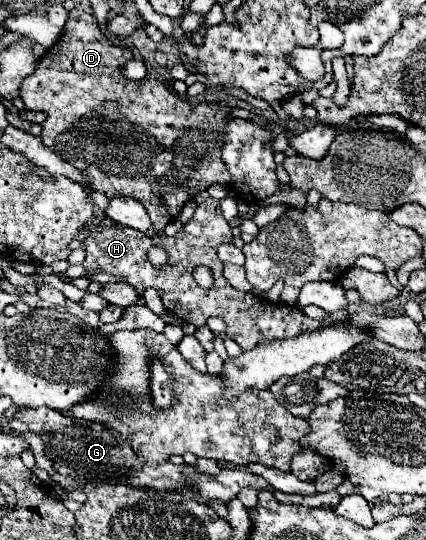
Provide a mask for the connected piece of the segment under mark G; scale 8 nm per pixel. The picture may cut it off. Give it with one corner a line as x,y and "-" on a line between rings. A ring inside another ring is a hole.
19,408
19,420
25,422
35,434
39,434
45,442
45,456
53,462
53,468
65,476
67,480
75,480
81,484
125,484
139,490
155,490
155,492
193,492
207,500
221,500
231,502
237,498
239,490
251,488
251,490
269,490
275,492
275,488
261,476
253,476
251,472
241,470
227,470
221,468
217,476
199,472
195,466
189,464
149,464
133,452
129,442
123,442
117,434
113,434
107,426
89,422
89,420
77,420
71,416
63,416
61,412
53,412
52,409
41,408

